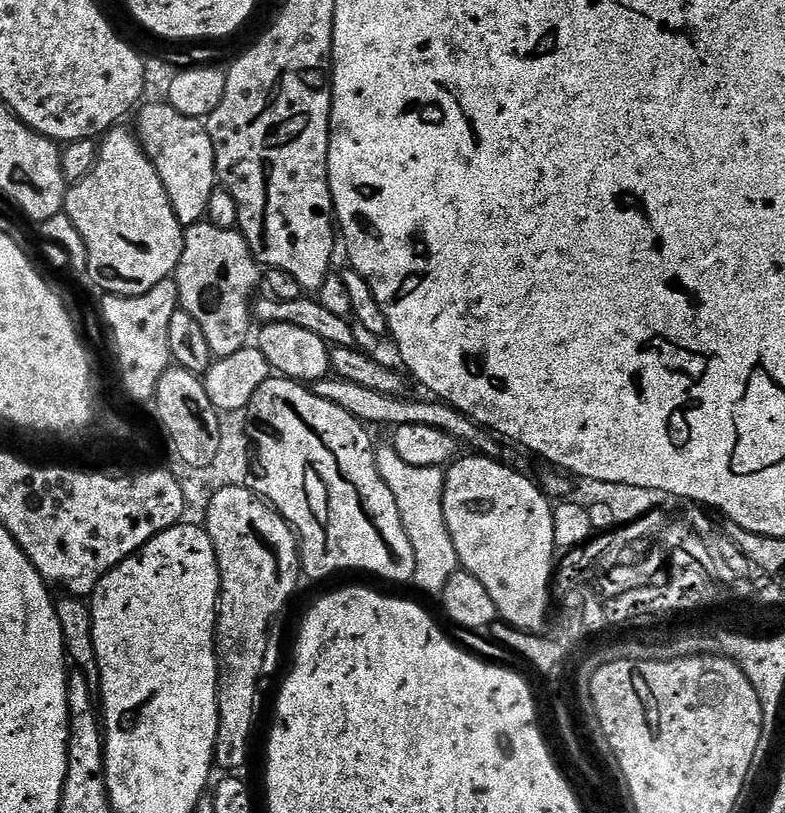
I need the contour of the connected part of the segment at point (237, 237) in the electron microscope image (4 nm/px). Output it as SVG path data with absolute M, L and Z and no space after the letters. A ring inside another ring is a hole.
M207 222L187 225L182 258L174 279L180 295L180 308L202 326L213 357L238 354L238 350L249 343L248 335L254 325L256 287L262 284L261 265L252 257L244 235L236 228L219 228Z

